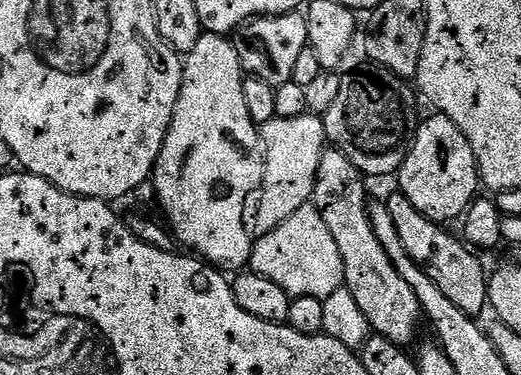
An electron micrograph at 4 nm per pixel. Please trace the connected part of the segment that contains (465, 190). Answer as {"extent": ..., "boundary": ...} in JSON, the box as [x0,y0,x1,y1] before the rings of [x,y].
{"extent":[400,113,482,224],"boundary":[[[433,113],[433,118],[428,118],[417,125],[413,136],[412,145],[408,147],[406,160],[400,166],[400,190],[404,198],[424,218],[436,222],[432,224],[448,224],[456,217],[468,210],[478,198],[482,183],[480,173],[474,160],[474,148],[470,148],[470,140],[462,136],[458,124],[450,120],[445,114]]]}

